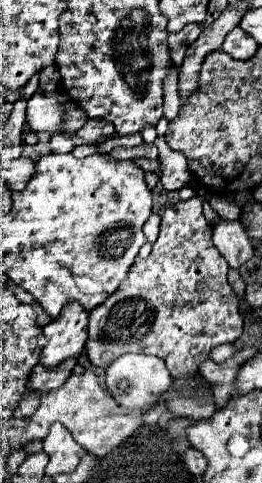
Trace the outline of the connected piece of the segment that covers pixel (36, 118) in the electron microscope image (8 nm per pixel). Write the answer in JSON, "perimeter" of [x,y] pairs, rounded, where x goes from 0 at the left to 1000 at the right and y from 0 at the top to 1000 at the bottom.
{"perimeter":[[[141,188],[103,209],[103,263],[118,271],[240,271],[233,267],[240,226],[225,205],[172,205],[156,201],[156,188]]]}

